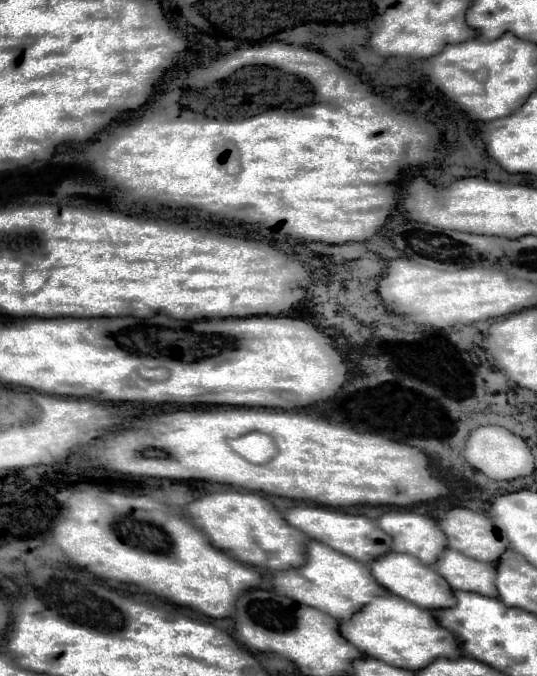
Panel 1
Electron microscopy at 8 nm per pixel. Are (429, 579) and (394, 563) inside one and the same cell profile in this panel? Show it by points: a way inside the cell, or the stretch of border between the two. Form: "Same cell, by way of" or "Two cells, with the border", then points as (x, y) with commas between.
Same cell, by way of (429, 578)

